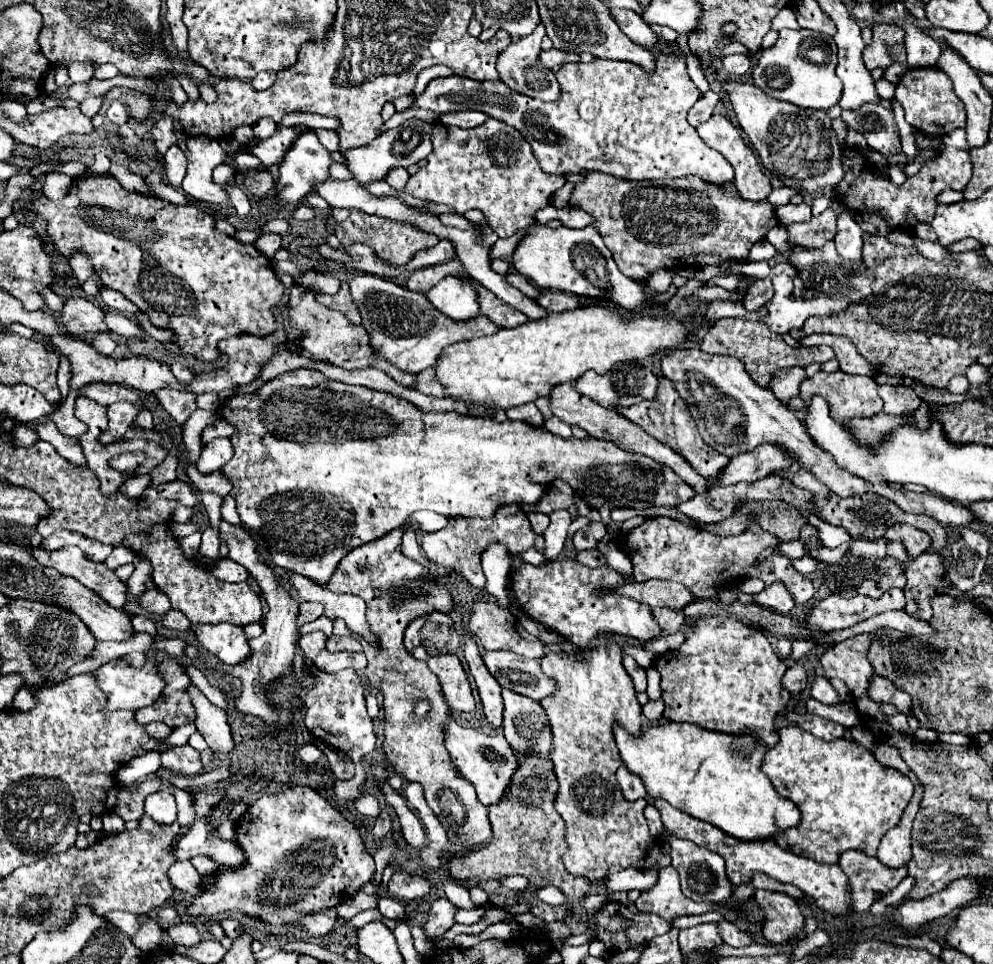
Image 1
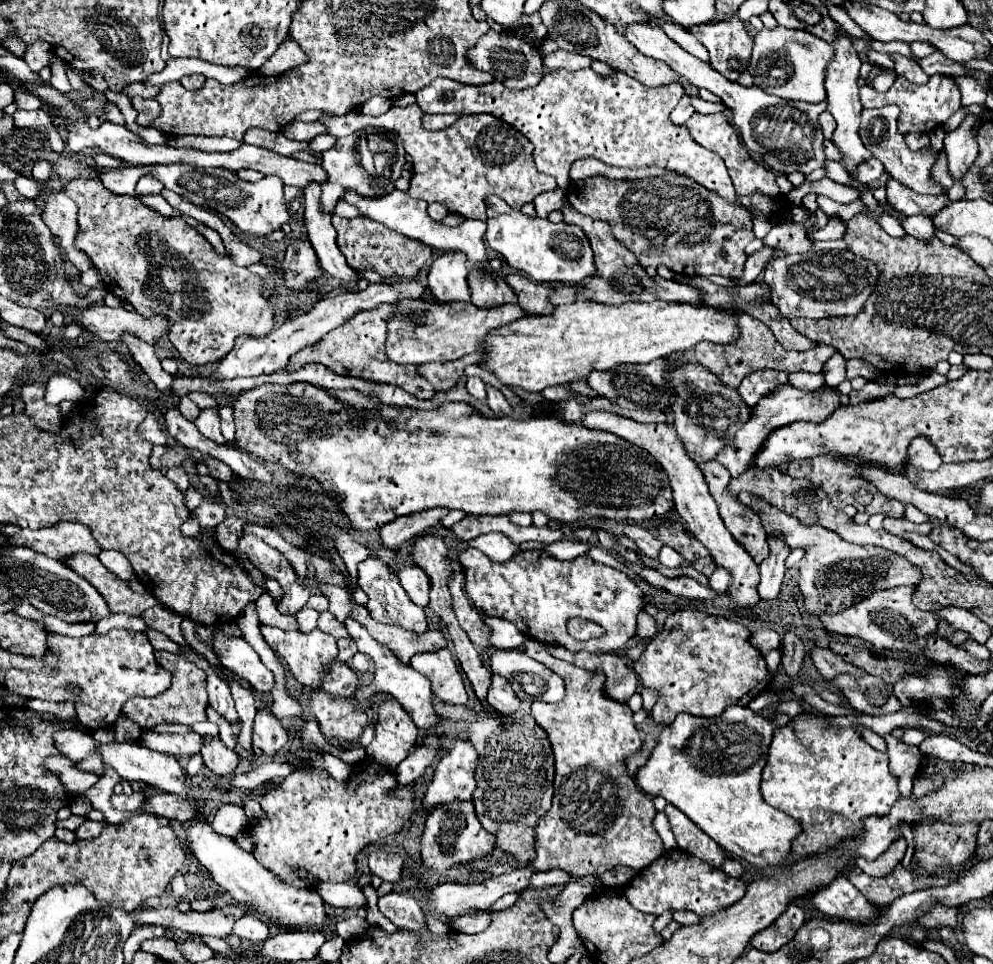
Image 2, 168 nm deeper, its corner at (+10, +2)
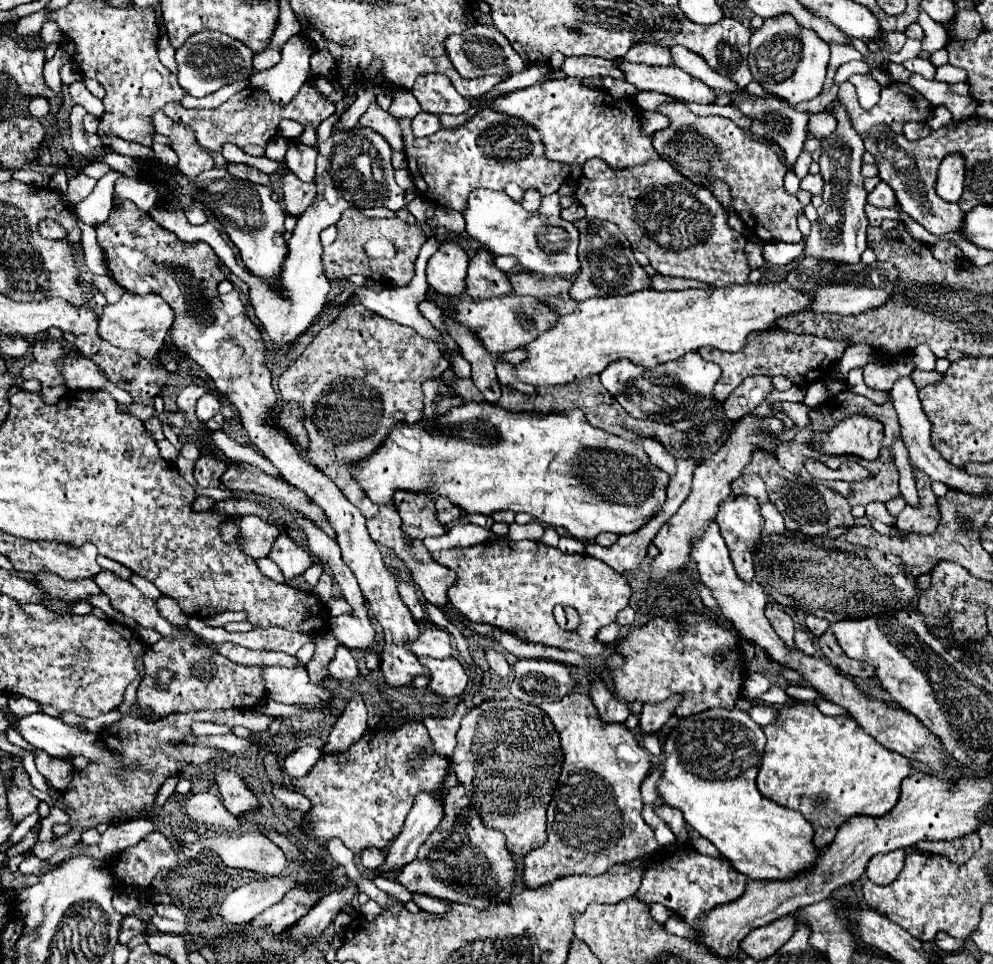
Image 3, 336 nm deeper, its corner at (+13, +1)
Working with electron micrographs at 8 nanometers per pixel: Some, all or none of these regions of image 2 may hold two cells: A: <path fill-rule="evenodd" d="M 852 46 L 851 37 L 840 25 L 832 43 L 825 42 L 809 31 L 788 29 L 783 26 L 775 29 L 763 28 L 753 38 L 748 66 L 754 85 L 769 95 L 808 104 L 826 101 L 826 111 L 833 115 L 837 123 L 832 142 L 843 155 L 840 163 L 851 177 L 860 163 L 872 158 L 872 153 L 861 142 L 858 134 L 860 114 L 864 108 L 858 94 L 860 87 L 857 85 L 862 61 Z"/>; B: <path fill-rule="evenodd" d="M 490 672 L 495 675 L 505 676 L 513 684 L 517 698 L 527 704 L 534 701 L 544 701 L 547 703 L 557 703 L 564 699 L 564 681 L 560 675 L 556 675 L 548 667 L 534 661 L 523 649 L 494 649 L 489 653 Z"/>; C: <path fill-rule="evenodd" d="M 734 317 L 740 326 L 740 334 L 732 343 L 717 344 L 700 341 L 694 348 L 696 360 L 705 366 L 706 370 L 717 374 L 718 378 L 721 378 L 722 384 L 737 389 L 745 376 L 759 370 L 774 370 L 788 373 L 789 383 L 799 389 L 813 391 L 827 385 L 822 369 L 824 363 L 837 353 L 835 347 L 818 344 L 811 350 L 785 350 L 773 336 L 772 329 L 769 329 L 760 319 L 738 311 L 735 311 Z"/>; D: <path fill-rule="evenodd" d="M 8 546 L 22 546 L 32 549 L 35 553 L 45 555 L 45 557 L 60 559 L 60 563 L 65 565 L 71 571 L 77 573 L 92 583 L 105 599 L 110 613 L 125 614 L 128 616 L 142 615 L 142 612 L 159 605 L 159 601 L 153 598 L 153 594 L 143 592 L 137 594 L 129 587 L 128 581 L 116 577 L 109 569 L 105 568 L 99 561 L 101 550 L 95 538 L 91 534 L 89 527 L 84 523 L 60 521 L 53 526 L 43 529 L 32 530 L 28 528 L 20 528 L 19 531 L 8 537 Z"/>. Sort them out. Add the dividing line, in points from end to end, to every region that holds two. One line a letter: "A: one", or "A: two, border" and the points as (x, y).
A: two, border (832, 43), (833, 53), (825, 67), (823, 80), (826, 100)
B: one
C: two, border (821, 372), (796, 370), (789, 374)
D: two, border (97, 556), (87, 552), (77, 552), (60, 559)

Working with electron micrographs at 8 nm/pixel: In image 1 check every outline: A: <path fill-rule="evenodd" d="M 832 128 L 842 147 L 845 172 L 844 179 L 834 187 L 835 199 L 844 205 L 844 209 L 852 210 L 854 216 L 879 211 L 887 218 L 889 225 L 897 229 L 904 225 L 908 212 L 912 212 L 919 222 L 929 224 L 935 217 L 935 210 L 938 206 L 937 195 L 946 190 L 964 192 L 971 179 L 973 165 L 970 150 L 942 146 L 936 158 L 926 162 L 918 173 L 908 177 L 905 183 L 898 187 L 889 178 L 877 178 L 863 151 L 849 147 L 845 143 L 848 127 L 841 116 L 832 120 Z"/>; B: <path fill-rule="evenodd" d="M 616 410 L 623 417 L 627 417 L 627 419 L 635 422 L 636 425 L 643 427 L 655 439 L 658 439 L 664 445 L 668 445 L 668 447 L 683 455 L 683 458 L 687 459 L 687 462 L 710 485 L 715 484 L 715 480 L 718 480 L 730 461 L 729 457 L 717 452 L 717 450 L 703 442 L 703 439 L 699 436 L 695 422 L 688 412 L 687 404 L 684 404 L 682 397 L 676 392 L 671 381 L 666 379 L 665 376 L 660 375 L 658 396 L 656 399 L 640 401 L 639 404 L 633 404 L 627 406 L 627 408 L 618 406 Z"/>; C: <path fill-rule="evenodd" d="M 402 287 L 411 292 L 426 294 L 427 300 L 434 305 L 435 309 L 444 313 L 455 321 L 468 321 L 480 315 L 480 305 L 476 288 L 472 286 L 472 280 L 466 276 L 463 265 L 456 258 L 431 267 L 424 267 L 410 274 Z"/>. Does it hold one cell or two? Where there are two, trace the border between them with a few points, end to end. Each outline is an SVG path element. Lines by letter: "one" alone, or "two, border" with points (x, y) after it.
A: one
B: one
C: two, border (465, 276), (453, 274), (444, 276), (426, 294)

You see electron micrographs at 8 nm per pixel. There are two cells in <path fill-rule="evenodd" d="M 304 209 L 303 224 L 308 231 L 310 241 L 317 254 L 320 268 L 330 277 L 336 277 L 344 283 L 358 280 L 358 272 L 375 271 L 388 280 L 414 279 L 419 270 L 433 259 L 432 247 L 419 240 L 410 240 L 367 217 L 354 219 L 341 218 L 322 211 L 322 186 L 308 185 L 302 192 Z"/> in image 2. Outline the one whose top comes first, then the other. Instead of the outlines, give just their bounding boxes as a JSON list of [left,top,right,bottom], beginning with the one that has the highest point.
[[302,183,358,283],[332,216,433,280]]

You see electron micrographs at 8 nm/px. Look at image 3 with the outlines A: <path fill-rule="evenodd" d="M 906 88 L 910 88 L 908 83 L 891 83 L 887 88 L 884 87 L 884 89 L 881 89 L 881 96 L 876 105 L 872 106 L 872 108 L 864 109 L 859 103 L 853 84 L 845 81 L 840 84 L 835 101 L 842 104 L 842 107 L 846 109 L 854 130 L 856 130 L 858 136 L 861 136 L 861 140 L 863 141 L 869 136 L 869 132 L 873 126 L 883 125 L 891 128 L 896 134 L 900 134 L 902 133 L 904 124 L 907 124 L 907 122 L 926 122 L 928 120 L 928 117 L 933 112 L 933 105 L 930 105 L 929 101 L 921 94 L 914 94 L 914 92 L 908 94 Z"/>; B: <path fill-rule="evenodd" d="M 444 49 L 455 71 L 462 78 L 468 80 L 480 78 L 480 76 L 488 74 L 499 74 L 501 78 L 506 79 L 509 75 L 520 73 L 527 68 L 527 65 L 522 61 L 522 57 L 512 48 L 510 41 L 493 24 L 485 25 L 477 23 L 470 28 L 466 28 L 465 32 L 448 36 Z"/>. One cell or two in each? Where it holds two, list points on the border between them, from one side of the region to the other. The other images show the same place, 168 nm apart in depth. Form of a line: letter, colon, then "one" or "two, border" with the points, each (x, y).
A: one
B: one

